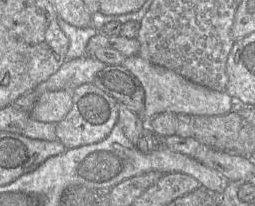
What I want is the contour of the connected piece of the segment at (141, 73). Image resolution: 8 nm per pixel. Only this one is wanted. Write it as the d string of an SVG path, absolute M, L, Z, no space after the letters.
M139 57L125 58L122 64L140 81L144 91L144 110L141 114L145 120L163 112L173 114L188 114L190 116L219 116L234 109L234 100L225 90L216 91L208 87L191 82L180 74L165 67L155 65Z

